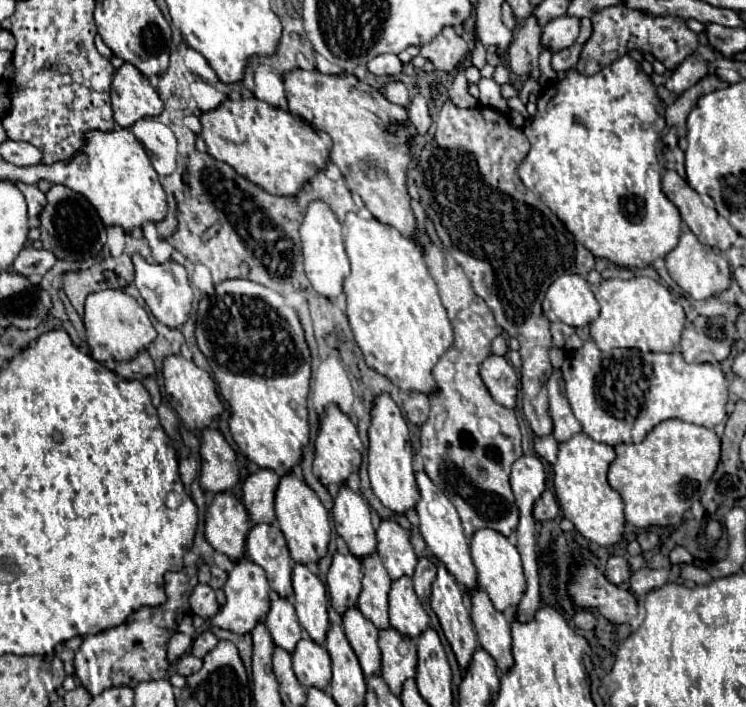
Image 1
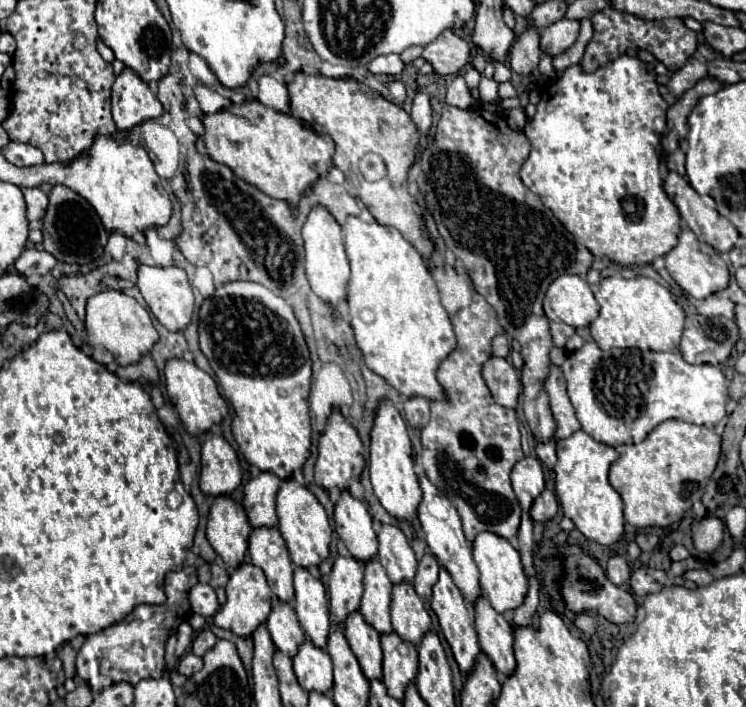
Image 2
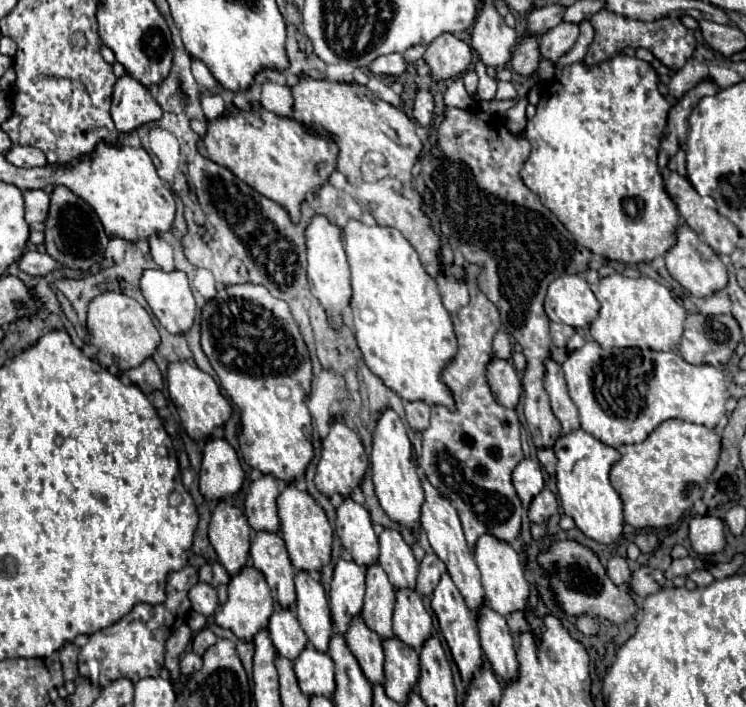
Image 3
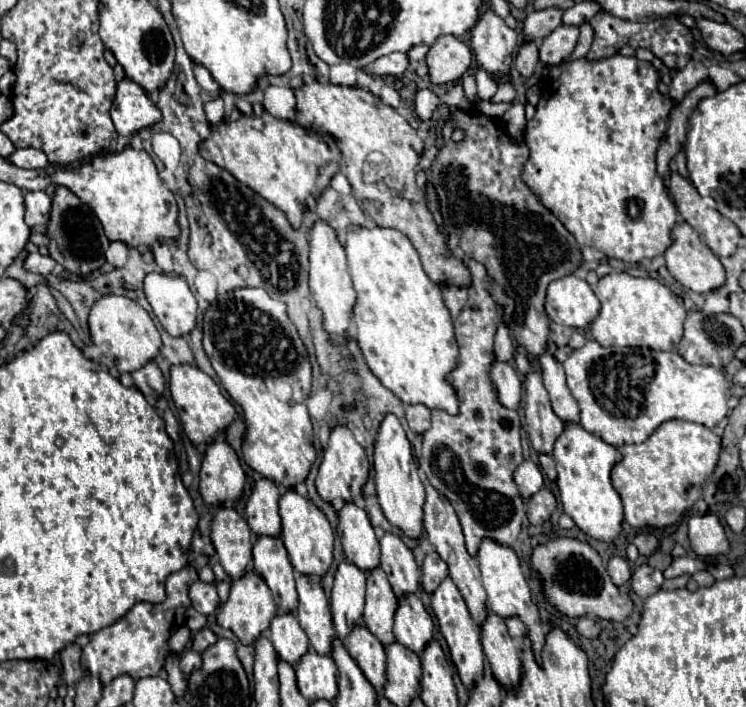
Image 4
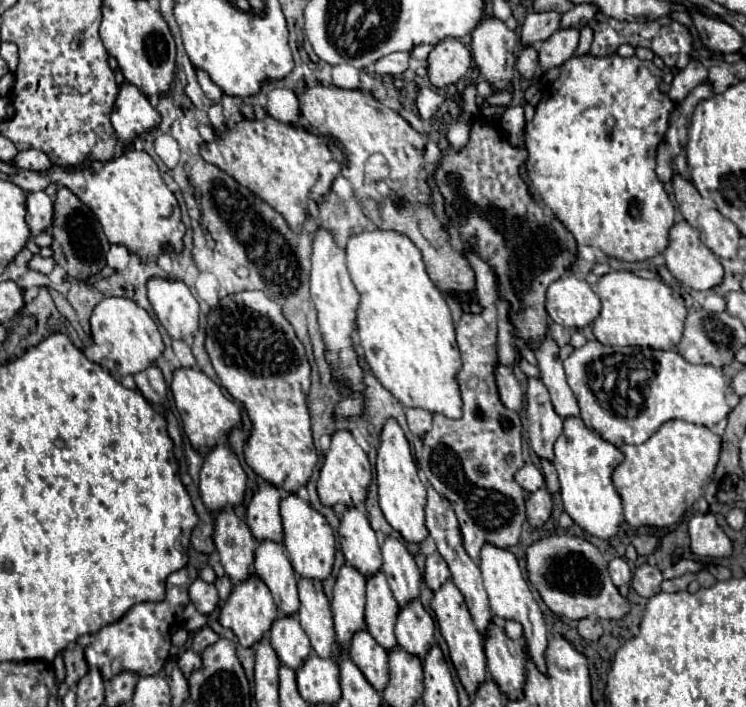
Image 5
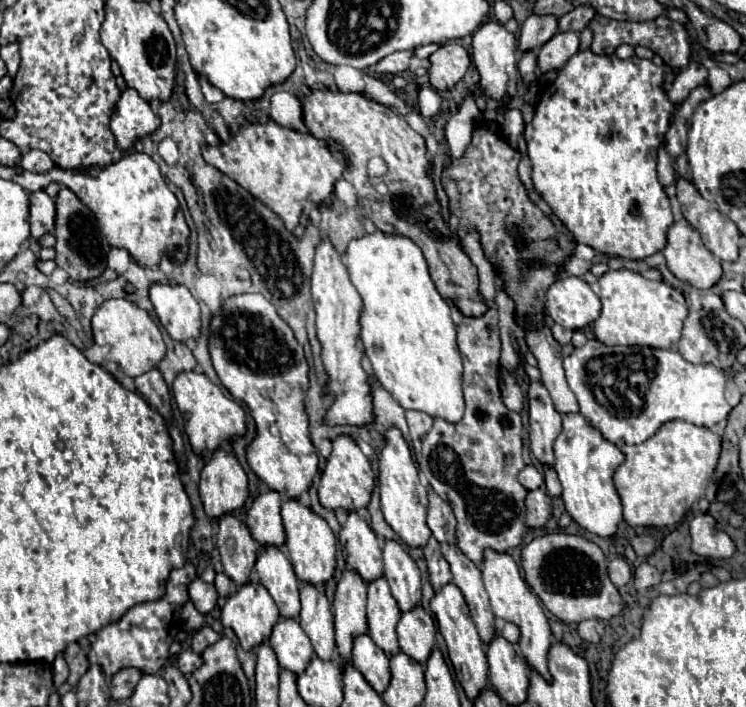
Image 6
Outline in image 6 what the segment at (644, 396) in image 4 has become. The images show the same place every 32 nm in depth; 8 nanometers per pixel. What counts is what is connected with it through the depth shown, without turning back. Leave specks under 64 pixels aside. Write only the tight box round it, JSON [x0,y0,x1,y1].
[563,340,730,444]

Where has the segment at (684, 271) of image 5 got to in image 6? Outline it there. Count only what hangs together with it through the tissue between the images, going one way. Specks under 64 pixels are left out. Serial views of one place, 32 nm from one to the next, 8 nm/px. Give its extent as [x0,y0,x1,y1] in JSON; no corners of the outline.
[662,218,722,288]

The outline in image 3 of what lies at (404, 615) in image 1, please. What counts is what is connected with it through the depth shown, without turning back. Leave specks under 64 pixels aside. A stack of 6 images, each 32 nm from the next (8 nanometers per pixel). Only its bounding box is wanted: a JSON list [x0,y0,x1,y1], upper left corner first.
[394,588,432,650]

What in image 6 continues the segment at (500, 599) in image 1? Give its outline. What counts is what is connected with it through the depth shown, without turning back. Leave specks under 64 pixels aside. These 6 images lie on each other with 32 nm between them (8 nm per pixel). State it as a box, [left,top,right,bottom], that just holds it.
[482,548,550,680]

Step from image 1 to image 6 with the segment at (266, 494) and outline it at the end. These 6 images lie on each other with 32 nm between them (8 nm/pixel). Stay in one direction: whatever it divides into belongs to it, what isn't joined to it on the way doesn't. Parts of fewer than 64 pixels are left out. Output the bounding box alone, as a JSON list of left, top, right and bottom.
[246,490,284,546]

